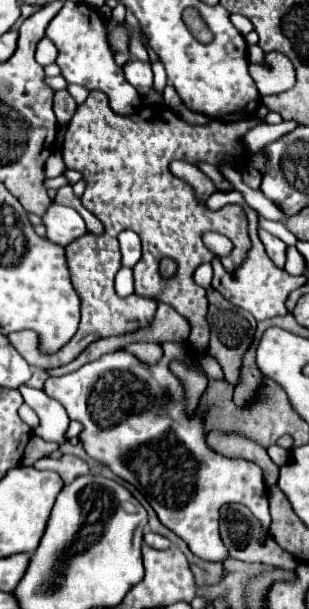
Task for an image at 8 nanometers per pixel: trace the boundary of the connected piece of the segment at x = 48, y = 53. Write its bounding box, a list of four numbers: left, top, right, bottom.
[36,37,58,67]

